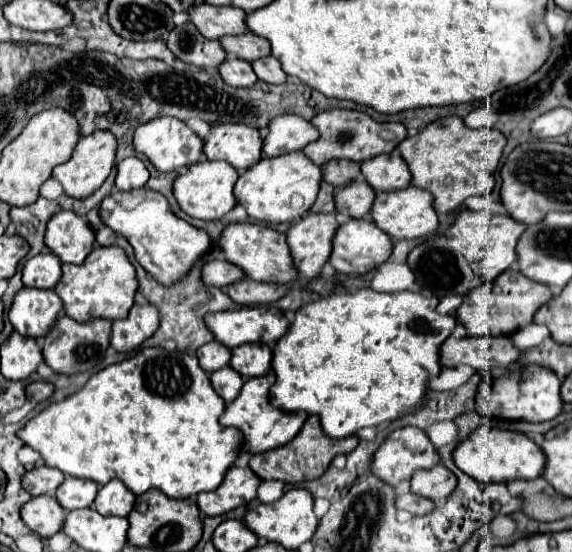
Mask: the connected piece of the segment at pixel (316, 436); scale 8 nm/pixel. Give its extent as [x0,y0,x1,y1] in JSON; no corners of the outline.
[248,414,358,482]

